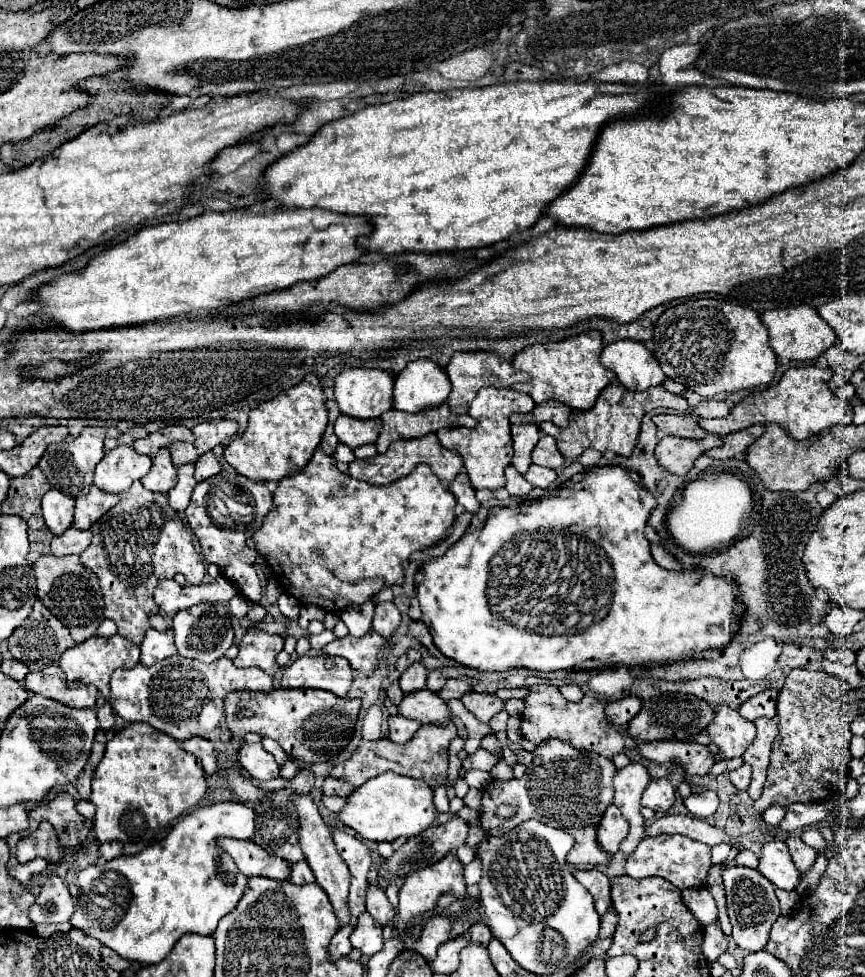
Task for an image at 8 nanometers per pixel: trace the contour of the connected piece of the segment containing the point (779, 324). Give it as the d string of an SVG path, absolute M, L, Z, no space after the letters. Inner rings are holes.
M810 305L766 311L760 315L760 319L768 329L770 345L776 351L776 355L790 359L790 361L812 361L836 343L836 333L830 329L828 323L824 323L824 319L818 315L818 311Z

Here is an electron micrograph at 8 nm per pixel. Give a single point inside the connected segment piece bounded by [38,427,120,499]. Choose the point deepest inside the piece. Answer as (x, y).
(69, 466)

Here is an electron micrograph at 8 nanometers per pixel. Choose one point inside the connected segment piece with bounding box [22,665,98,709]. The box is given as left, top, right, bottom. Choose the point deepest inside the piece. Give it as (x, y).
(77, 695)

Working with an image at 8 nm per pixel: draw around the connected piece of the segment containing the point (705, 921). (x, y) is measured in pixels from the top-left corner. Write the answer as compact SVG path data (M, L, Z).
M694 887L694 889L684 889L682 891L682 901L686 903L686 907L692 911L692 915L702 923L702 925L710 925L712 921L716 921L716 903L710 897L706 887Z

